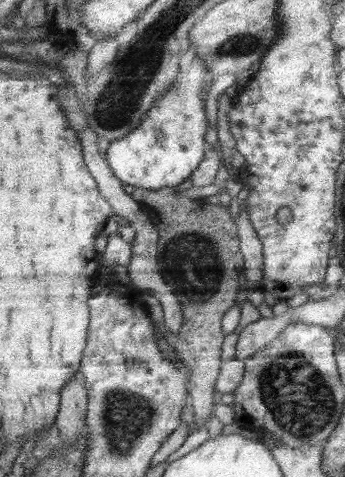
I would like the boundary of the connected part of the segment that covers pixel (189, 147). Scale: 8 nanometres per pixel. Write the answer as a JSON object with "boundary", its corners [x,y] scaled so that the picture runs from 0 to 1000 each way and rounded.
{"boundary":[[[565,117],[548,149],[522,151],[510,176],[458,208],[403,268],[380,275],[362,291],[322,298],[310,331],[359,386],[467,398],[519,392],[554,373],[591,333],[600,239],[588,210],[623,166],[626,159],[597,140],[594,128]]]}

